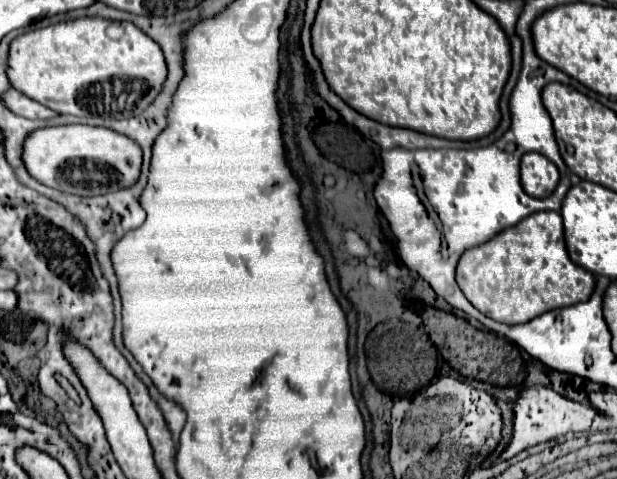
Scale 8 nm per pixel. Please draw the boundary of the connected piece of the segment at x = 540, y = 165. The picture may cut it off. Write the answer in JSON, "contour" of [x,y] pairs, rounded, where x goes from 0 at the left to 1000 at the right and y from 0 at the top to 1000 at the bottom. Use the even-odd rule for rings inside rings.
{"contour":[[[856,317],[843,338],[843,376],[849,355],[849,397],[865,413],[885,413],[904,388],[904,351],[878,322]]]}

